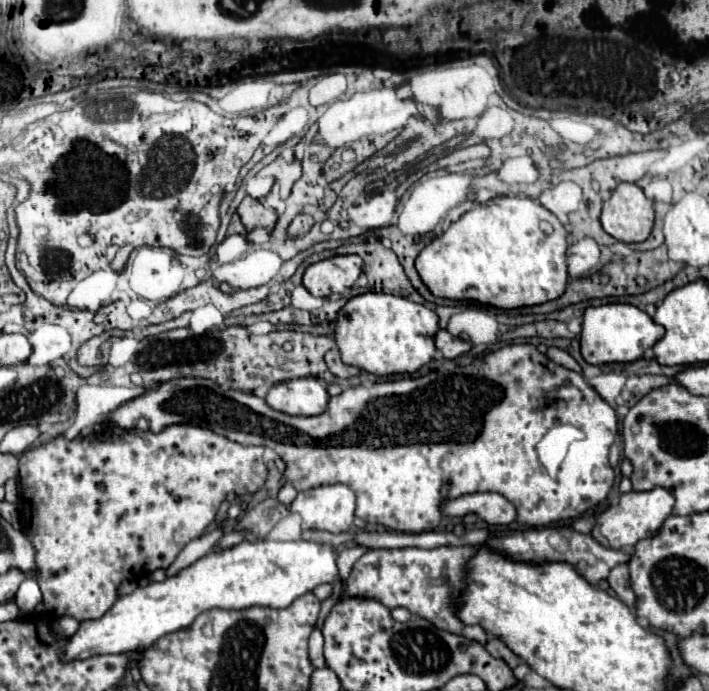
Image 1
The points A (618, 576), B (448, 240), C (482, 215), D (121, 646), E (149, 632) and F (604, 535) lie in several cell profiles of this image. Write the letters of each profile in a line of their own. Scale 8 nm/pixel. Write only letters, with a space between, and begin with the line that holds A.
A
B C
D E
F

